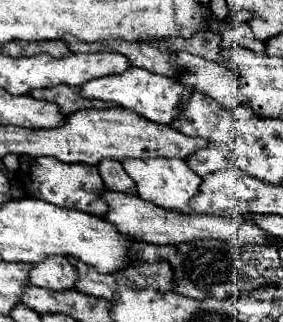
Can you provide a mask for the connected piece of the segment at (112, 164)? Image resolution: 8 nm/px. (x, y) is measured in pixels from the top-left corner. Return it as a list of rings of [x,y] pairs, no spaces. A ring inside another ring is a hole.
[[[101,160],[97,168],[99,168],[99,174],[101,174],[107,190],[123,192],[123,194],[137,194],[135,182],[127,176],[127,172],[123,170],[119,160]]]

